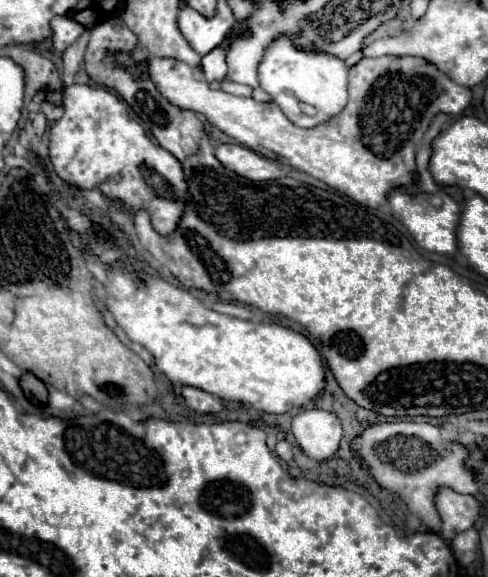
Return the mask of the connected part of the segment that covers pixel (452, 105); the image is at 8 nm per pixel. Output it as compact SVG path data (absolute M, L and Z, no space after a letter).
M137 46L131 52L117 52L115 62L131 72L133 78L141 78L147 72L161 96L173 106L203 114L215 128L239 144L279 164L303 170L369 208L385 206L389 192L395 188L405 188L409 194L415 192L415 146L421 144L431 120L439 112L459 116L471 102L469 88L455 84L423 58L363 58L349 70L347 106L321 126L299 128L273 100L255 102L253 98L211 90L203 74L181 60L159 58Z

